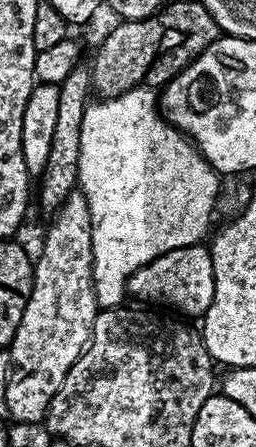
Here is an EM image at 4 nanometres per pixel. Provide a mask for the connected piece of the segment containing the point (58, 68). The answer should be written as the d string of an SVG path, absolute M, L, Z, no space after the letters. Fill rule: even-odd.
M71 37L61 40L56 46L49 47L46 51L36 52L34 71L36 80L40 83L31 89L29 102L25 103L25 112L22 115L21 147L28 176L39 177L43 174L57 123L58 100L60 99L58 84L63 82L69 72L80 64L82 58L80 55L81 49Z

